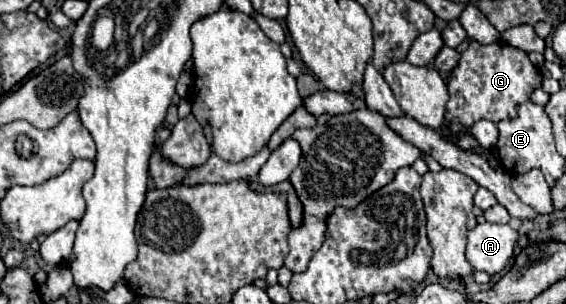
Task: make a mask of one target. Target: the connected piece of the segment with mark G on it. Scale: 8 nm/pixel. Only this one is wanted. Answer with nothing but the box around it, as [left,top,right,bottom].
[445,41,541,127]

